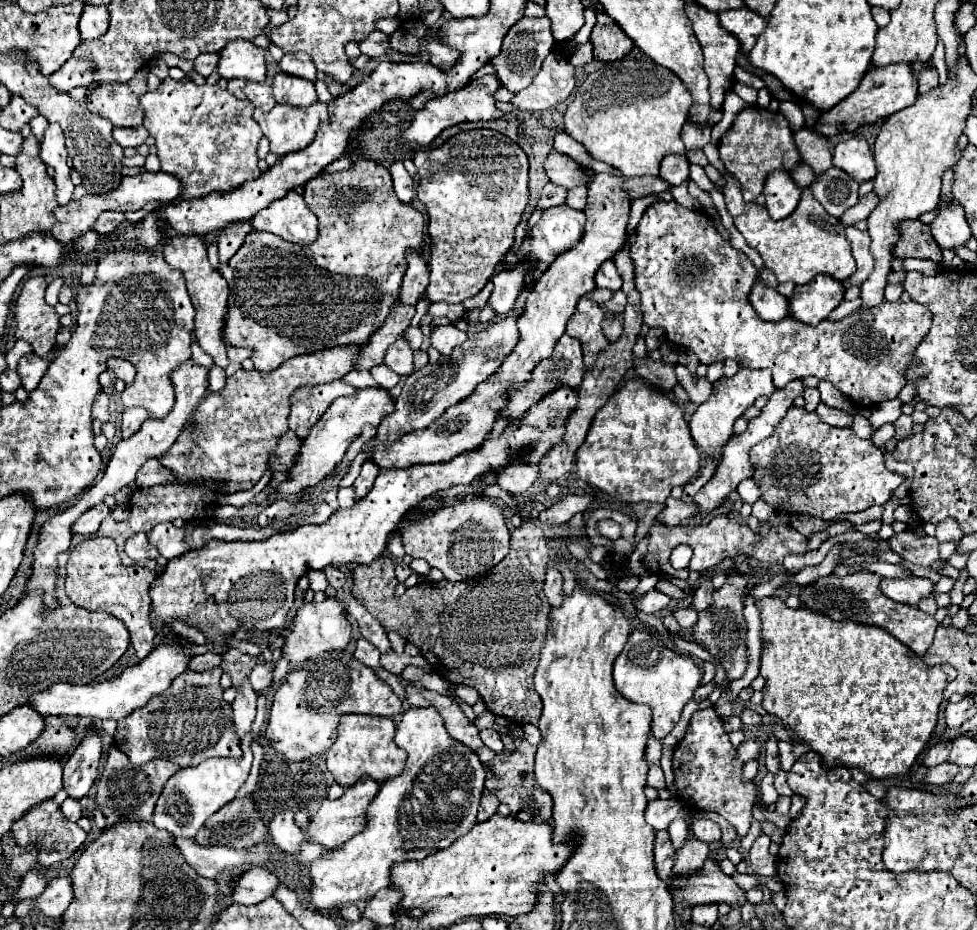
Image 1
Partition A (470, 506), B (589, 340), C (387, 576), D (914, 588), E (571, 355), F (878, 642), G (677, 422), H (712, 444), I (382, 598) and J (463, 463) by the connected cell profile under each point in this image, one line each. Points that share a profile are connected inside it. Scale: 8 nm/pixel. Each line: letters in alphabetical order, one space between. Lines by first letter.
A
B
C I
D
E
F
G
H
J

